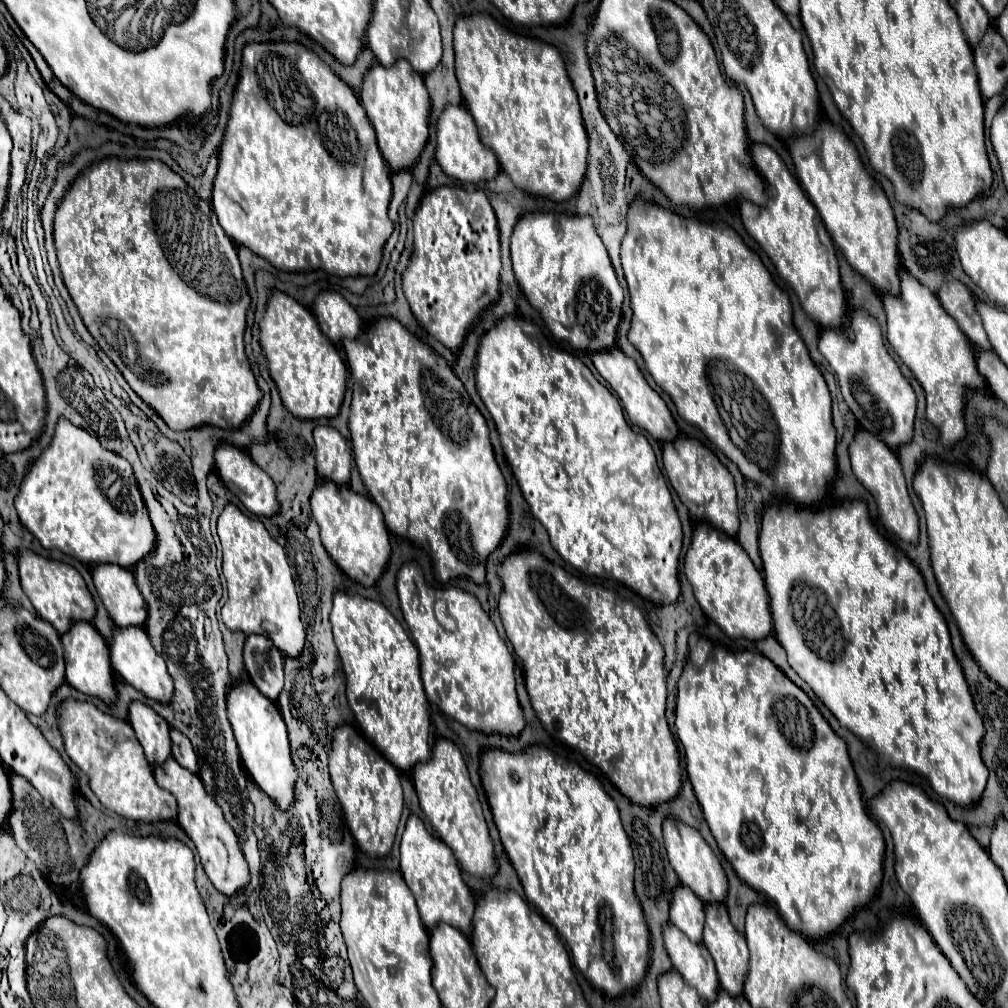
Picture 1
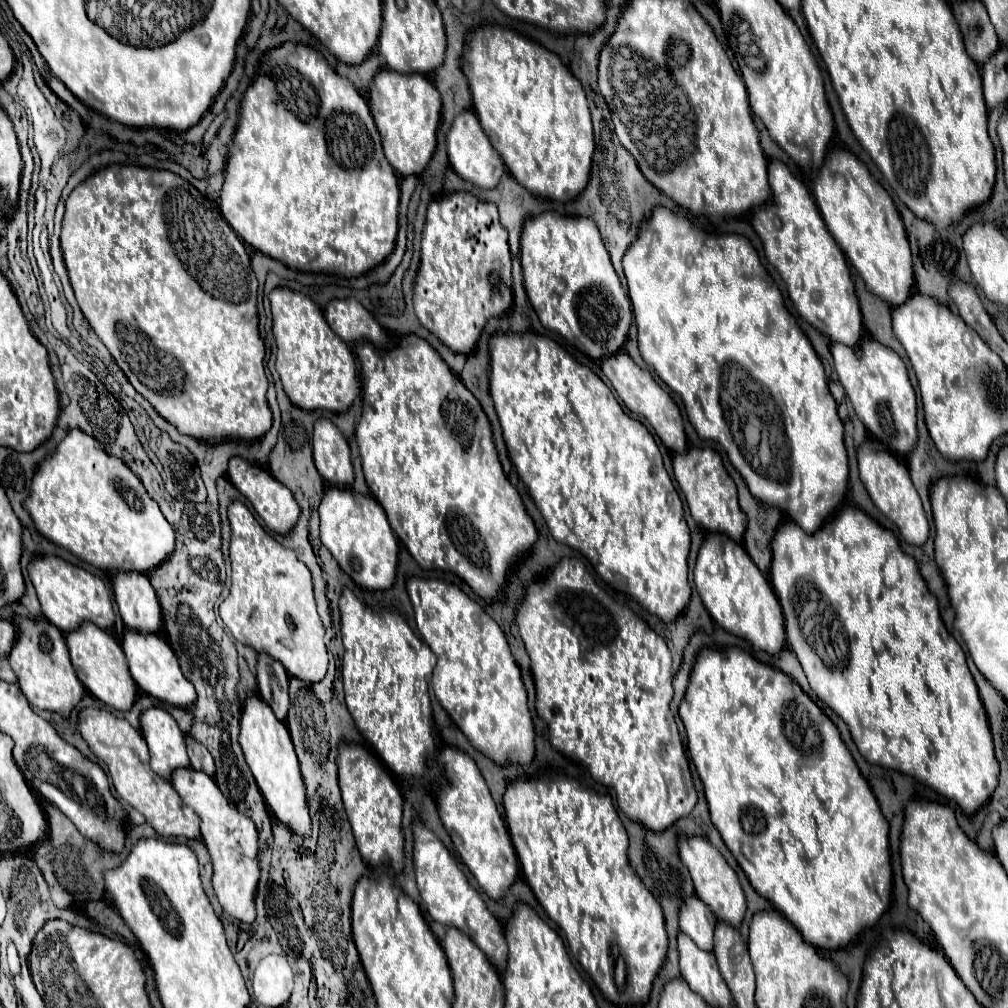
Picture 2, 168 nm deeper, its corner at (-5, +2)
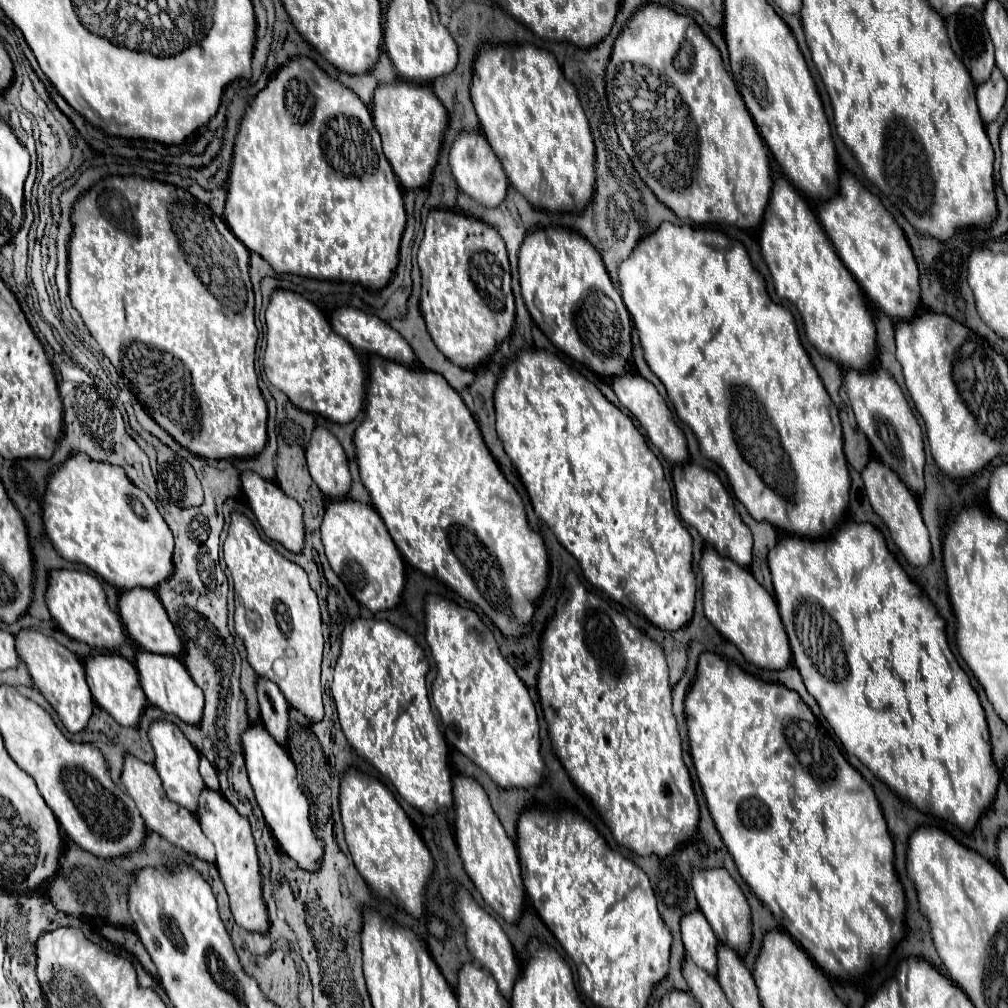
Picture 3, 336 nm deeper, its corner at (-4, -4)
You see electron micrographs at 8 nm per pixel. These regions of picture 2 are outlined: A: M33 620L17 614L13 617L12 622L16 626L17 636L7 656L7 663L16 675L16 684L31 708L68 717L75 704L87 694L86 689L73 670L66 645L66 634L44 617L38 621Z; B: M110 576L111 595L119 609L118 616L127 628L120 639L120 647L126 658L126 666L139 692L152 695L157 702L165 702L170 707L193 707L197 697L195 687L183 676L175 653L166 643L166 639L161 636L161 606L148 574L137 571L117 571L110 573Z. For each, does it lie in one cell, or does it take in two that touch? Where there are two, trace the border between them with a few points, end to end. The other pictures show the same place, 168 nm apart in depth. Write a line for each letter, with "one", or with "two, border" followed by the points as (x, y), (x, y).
A: one
B: two, border (127, 629), (144, 631), (160, 634)

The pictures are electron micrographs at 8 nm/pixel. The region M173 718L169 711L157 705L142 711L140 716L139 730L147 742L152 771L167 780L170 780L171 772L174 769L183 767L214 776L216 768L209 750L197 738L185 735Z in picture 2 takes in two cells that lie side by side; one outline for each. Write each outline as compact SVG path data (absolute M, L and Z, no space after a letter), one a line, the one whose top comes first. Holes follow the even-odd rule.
M157 705L142 711L140 716L140 732L147 742L150 754L150 767L159 777L170 780L171 772L177 768L190 768L190 761L186 751L186 735L181 731L169 711Z
M186 735L186 751L190 761L190 769L203 772L206 775L214 776L216 771L213 756L205 745L201 744L197 738Z

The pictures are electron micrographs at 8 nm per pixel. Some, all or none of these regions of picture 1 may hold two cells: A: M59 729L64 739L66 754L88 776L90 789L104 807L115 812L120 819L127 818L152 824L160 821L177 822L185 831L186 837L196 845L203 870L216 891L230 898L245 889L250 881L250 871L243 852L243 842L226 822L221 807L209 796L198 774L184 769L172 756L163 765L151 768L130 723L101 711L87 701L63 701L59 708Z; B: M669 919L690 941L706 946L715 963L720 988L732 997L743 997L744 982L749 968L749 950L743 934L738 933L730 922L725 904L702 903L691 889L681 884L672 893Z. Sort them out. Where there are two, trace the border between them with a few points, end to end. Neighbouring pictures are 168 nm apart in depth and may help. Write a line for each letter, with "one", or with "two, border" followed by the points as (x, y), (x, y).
A: two, border (153, 768), (152, 773), (155, 781), (175, 799), (178, 807), (177, 821)
B: two, border (705, 904), (702, 929), (703, 943)

